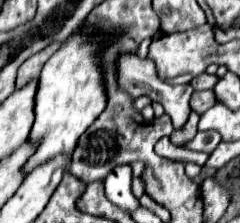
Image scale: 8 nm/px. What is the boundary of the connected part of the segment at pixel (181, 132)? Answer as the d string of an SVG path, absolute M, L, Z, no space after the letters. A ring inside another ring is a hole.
M191 111L186 125L182 129L174 130L172 135L170 135L171 142L180 147L191 141L198 131L197 125L199 119L200 116L196 112Z

